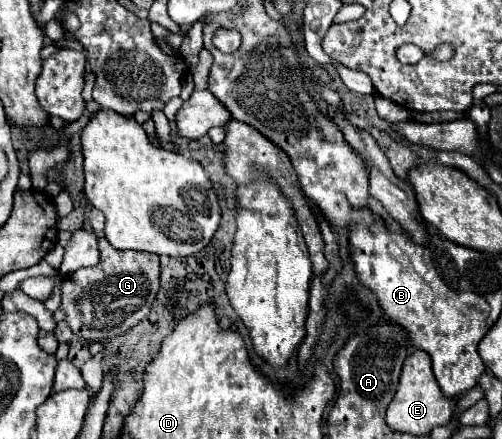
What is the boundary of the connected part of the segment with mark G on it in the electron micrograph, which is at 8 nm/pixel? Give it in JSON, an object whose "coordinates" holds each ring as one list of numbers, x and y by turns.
{"coordinates":[[100,236,102,260,92,268,80,268,64,276,62,310,76,338,110,340,136,326,152,308,160,288,160,256,136,250,116,250]]}

